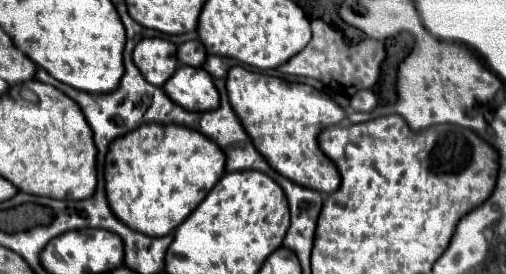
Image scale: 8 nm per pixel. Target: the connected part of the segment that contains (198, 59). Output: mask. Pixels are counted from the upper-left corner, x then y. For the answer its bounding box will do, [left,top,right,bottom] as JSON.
[177,41,207,67]

